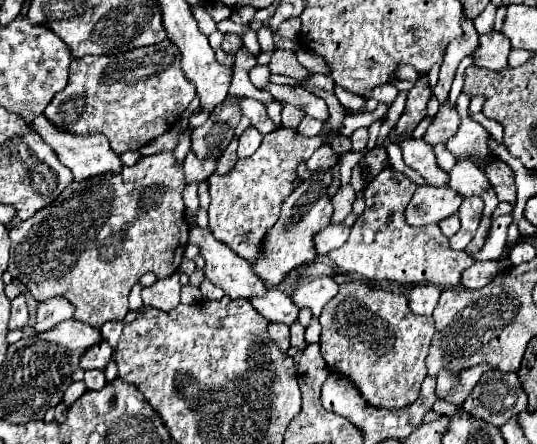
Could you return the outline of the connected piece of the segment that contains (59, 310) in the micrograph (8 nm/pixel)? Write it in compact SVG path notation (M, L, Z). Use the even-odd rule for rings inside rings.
M54 296L50 300L44 300L38 304L38 314L36 314L36 332L46 332L52 326L56 326L58 322L72 318L74 306L68 304L66 298L62 296Z

